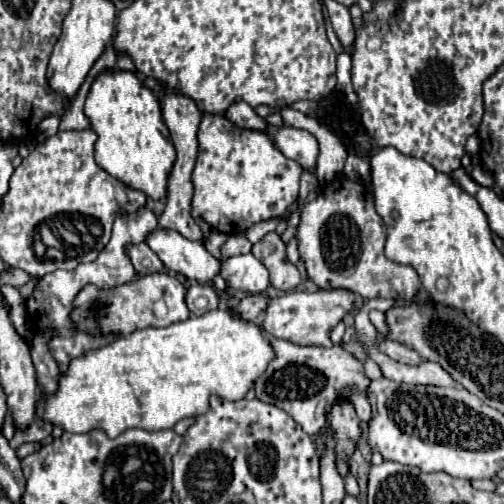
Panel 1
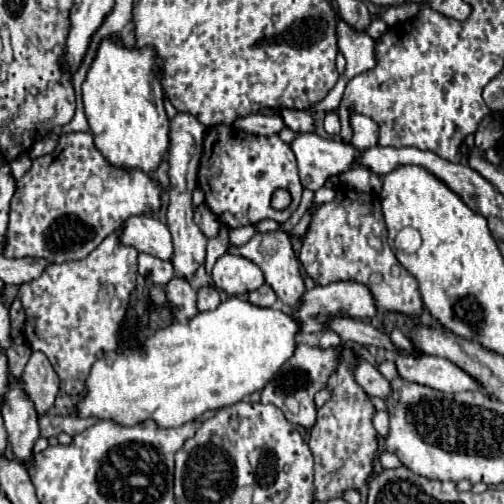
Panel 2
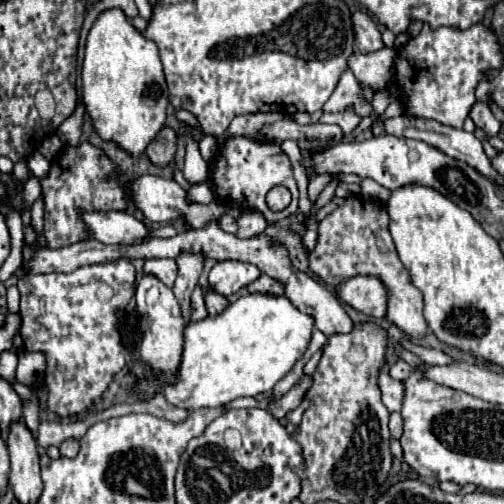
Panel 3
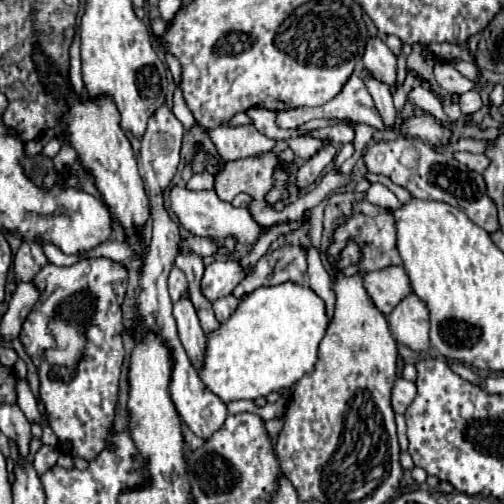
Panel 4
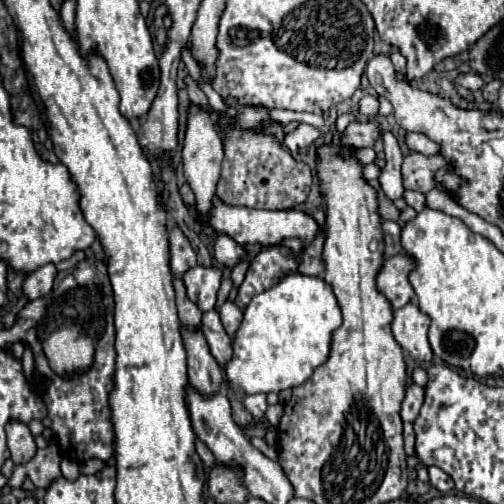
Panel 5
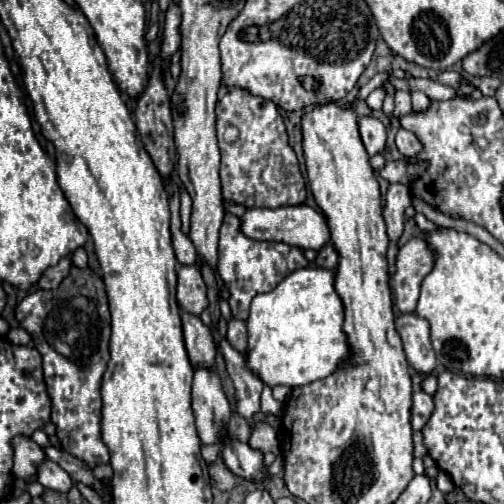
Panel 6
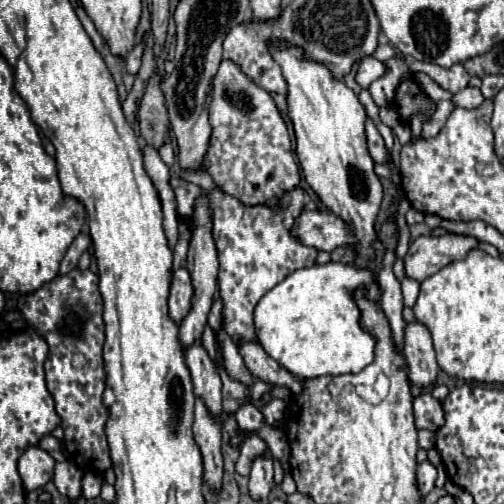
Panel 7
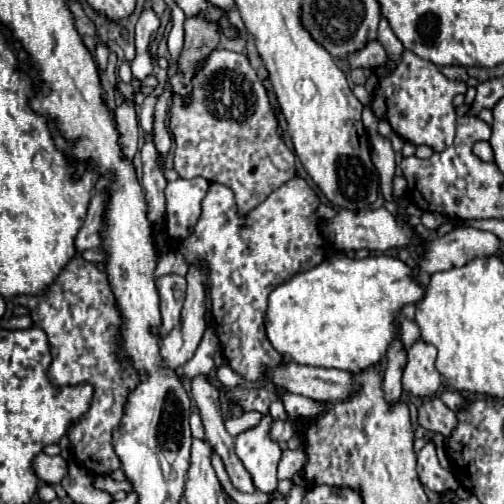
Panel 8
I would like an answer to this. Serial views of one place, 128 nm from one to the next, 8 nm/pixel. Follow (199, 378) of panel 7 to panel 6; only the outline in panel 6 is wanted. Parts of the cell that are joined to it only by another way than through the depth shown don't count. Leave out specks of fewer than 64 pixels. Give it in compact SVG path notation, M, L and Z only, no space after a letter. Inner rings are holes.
M182 312L182 326L184 326L184 342L194 368L212 368L216 346L212 340L212 332L198 316Z

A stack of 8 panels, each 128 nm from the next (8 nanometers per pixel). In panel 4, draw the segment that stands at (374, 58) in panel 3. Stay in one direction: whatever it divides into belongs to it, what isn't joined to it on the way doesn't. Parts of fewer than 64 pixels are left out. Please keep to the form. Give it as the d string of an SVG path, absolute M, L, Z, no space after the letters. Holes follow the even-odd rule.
M366 72L364 82L366 82L366 88L368 88L370 96L374 98L374 104L376 104L376 108L378 108L382 120L384 120L384 126L386 126L388 130L392 130L394 118L396 118L396 108L394 108L392 94L390 94L388 86L382 84L382 82L378 82L378 80L374 80L368 72Z

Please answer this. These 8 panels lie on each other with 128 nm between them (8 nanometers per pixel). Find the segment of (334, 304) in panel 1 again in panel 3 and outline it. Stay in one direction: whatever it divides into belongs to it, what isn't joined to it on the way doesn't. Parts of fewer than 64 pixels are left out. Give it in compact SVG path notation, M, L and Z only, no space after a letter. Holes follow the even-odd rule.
M354 276L338 286L340 298L370 318L384 318L388 306L388 290L376 276Z

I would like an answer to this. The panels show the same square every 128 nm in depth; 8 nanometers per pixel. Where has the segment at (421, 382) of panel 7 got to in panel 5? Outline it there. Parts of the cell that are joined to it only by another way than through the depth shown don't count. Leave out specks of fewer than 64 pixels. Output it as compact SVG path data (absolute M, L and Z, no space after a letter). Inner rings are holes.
M414 302L394 312L392 334L396 342L404 350L408 350L408 354L418 362L432 360L432 348L428 344L428 326L430 326L430 318L422 314Z

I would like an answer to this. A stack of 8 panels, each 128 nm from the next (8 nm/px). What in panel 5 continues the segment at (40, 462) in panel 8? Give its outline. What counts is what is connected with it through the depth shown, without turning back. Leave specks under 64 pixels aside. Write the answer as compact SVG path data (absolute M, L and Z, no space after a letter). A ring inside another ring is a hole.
M12 420L6 424L6 434L8 434L8 450L12 454L14 464L26 464L28 460L32 460L32 456L36 454L36 442L28 426Z

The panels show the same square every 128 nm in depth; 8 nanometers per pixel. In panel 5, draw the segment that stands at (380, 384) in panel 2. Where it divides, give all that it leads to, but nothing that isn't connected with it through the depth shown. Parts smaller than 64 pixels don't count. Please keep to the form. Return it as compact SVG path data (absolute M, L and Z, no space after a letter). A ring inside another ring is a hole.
M410 384L406 390L406 398L402 402L402 420L404 422L414 422L420 408L424 404L424 388Z

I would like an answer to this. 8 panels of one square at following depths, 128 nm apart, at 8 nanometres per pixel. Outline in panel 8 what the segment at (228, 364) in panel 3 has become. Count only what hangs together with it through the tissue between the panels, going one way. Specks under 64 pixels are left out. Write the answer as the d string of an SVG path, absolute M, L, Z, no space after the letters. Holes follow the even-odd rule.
M336 254L334 258L326 258L312 270L296 274L270 294L266 312L266 334L272 346L288 360L306 366L348 370L356 374L370 366L376 366L384 358L388 344L398 338L398 314L404 306L418 304L422 298L424 286L414 278L412 268L400 258L380 254L356 260L348 258L346 254Z

